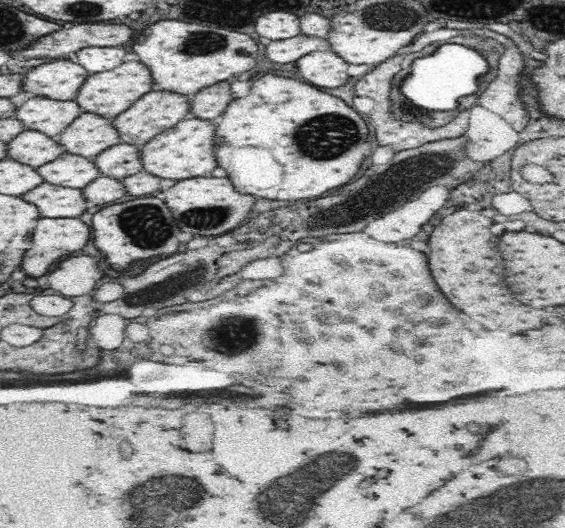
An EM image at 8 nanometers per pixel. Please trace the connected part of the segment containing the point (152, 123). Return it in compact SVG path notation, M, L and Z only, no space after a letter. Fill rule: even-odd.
M152 90L140 97L135 103L113 121L121 142L144 147L155 136L188 118L191 109L191 97L177 93L176 90Z

